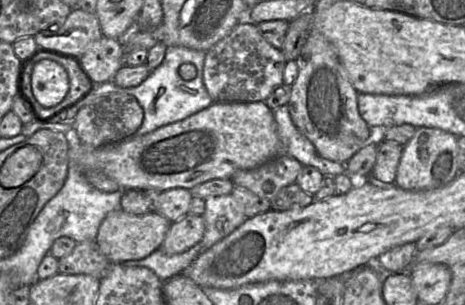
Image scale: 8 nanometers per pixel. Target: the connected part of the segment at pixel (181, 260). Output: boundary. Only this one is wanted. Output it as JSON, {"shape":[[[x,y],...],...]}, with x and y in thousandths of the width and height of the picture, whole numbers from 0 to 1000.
{"shape":[[[430,790],[406,820],[361,836],[346,816],[338,816],[312,846],[262,859],[267,872],[301,872],[325,882],[351,925],[363,911],[394,895],[398,882],[437,826]]]}

